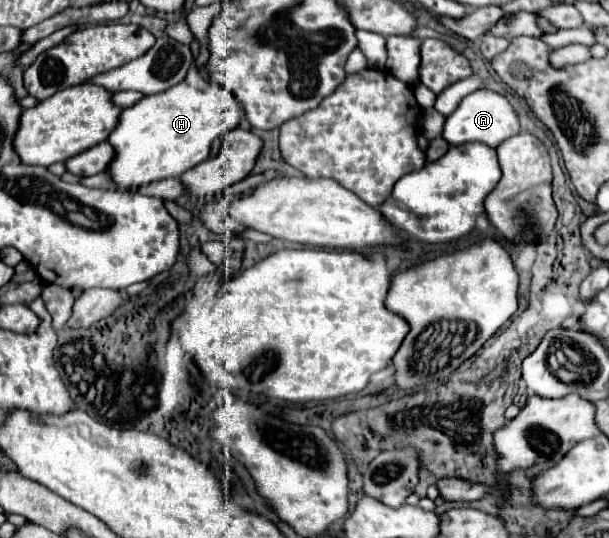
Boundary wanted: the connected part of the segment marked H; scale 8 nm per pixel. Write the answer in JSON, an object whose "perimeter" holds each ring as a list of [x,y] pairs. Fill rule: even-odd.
{"perimeter":[[[193,64],[187,79],[163,93],[143,97],[119,115],[115,131],[107,137],[107,143],[117,151],[107,173],[117,191],[135,191],[153,181],[179,177],[205,161],[209,157],[211,143],[219,135],[235,129],[239,119],[241,107],[231,91],[221,85],[207,83]]]}

